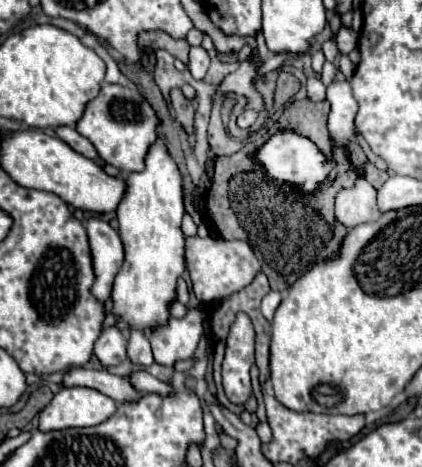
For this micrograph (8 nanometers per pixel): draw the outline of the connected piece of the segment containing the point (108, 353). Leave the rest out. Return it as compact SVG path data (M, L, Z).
M107 328L105 332L101 332L101 336L95 342L95 350L93 354L97 356L97 360L109 368L109 366L117 366L127 358L127 338L123 336L121 330Z

